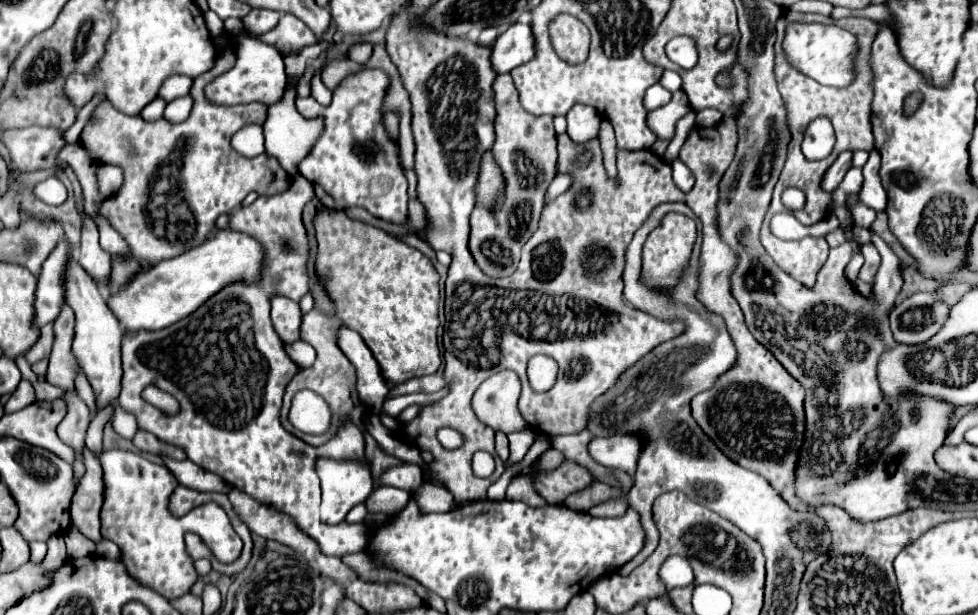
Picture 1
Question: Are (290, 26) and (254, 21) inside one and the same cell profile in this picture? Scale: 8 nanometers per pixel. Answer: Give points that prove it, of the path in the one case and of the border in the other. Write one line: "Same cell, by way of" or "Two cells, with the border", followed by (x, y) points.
Two cells, with the border (257, 37), (263, 35), (264, 33), (268, 33), (268, 31), (274, 29), (274, 27), (279, 23), (280, 17), (283, 14)

